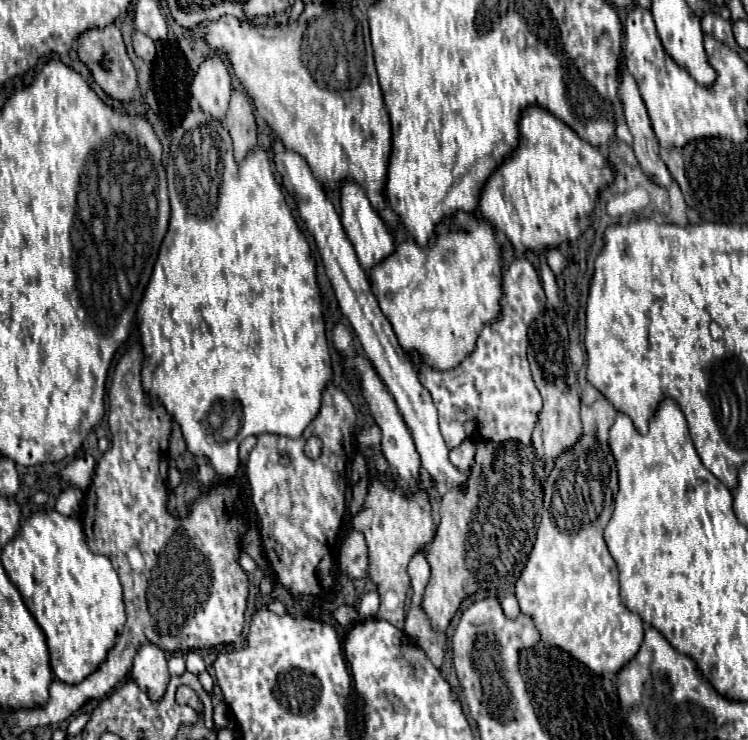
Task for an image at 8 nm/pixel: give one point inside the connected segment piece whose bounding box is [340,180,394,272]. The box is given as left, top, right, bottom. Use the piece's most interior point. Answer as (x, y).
(369, 235)

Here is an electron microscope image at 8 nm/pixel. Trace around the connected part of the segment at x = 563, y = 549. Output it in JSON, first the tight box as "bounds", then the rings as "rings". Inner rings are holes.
{"bounds":[516,434,642,674],"rings":[[[582,434],[580,440],[570,448],[570,450],[564,450],[556,462],[554,462],[554,468],[548,476],[548,480],[544,482],[544,508],[542,508],[542,522],[538,526],[538,536],[536,536],[536,542],[534,542],[534,548],[532,548],[532,554],[528,558],[528,564],[526,568],[522,570],[520,578],[516,580],[516,598],[518,598],[518,604],[520,604],[520,610],[522,614],[530,616],[534,626],[538,628],[540,636],[544,642],[548,642],[550,646],[560,646],[562,650],[568,650],[576,660],[584,662],[592,672],[596,674],[616,674],[620,670],[620,666],[624,666],[624,662],[628,662],[628,658],[634,658],[636,656],[636,650],[640,648],[640,642],[642,642],[642,618],[638,614],[632,614],[620,600],[620,586],[618,586],[618,568],[616,568],[616,562],[614,558],[610,556],[608,552],[608,546],[604,542],[604,528],[614,512],[614,494],[612,494],[612,488],[610,488],[610,480],[612,476],[616,476],[616,462],[614,462],[614,456],[610,452],[610,446],[606,442],[598,442],[596,436],[592,434]]]}

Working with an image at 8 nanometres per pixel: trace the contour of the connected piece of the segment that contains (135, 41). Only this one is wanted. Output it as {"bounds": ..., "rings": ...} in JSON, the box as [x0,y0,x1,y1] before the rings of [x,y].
{"bounds":[132,32,156,62],"rings":[[[132,32],[132,46],[134,52],[144,60],[144,62],[152,62],[154,54],[156,54],[156,44],[150,36],[142,34],[142,32]]]}

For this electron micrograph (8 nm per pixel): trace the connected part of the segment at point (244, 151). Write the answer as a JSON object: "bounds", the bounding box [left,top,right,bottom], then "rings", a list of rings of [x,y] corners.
{"bounds":[226,90,256,160],"rings":[[[240,90],[232,92],[226,114],[226,130],[234,144],[234,160],[244,160],[256,146],[256,122],[252,114],[252,102]]]}

